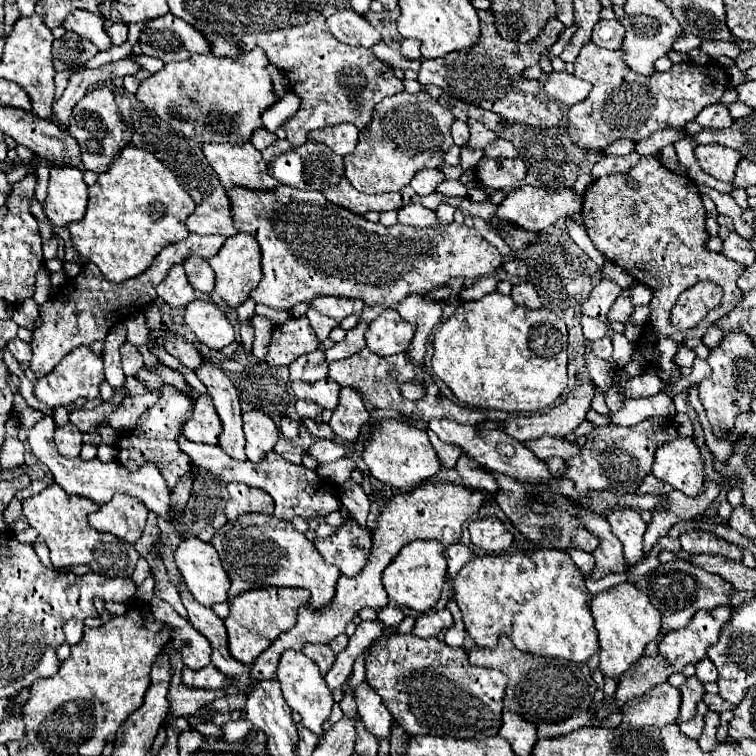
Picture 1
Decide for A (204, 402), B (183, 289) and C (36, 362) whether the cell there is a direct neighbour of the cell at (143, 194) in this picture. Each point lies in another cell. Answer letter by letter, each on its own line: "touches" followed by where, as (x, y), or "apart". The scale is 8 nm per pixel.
A: apart
B: apart
C: touches (143, 271)

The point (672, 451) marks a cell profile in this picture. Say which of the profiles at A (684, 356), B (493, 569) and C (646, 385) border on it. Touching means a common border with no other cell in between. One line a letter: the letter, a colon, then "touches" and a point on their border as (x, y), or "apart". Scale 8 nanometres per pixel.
A: apart
B: apart
C: apart

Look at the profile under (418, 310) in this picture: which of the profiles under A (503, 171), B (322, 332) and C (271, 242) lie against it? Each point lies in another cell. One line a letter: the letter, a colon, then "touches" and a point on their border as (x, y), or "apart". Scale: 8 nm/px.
A: apart
B: apart
C: touches (408, 296)

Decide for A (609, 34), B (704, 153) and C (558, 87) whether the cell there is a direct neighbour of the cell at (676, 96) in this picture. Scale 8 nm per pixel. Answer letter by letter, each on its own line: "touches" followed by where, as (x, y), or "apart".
A: touches (603, 47)
B: apart
C: touches (589, 91)

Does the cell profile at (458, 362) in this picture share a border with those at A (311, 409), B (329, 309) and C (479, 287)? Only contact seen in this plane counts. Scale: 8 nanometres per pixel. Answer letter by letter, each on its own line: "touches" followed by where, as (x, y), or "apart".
A: apart
B: apart
C: touches (478, 298)

